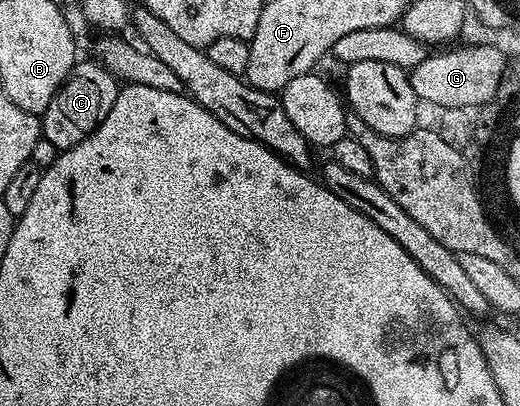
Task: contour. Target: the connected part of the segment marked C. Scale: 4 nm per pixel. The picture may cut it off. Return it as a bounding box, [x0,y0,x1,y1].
[40,60,119,151]

